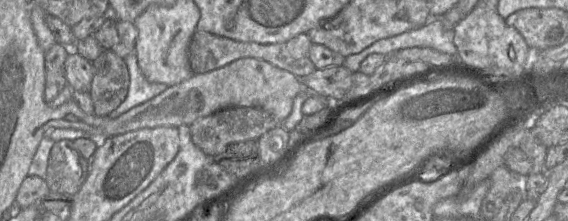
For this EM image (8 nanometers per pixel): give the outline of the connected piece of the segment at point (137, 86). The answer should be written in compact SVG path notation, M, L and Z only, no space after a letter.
M135 52L124 58L129 72L129 89L125 100L108 117L115 119L135 106L151 100L165 89L166 84L149 82L142 74Z

